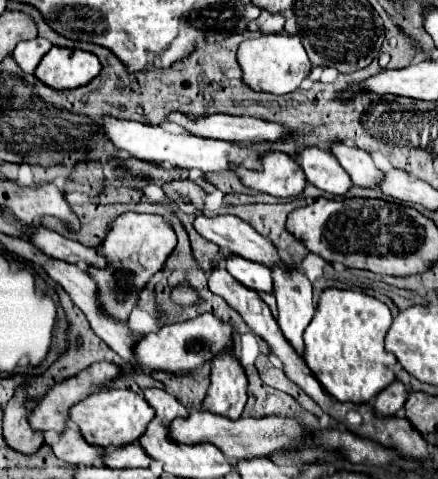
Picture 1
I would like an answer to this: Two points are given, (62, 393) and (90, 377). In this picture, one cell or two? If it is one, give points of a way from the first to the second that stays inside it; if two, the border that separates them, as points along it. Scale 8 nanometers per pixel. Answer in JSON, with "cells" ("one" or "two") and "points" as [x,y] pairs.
{"cells":"one","points":[[78,389]]}

